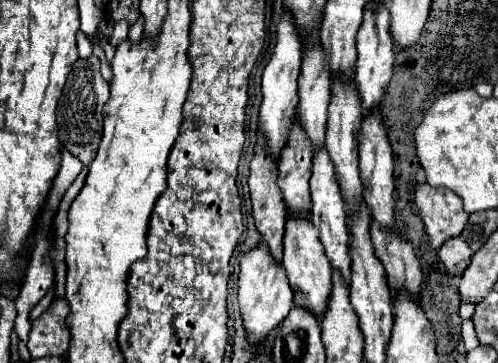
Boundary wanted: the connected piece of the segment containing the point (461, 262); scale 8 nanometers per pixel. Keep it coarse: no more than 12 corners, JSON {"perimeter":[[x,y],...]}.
{"perimeter":[[462,237],[448,239],[438,257],[452,275],[462,275],[472,251]]}

